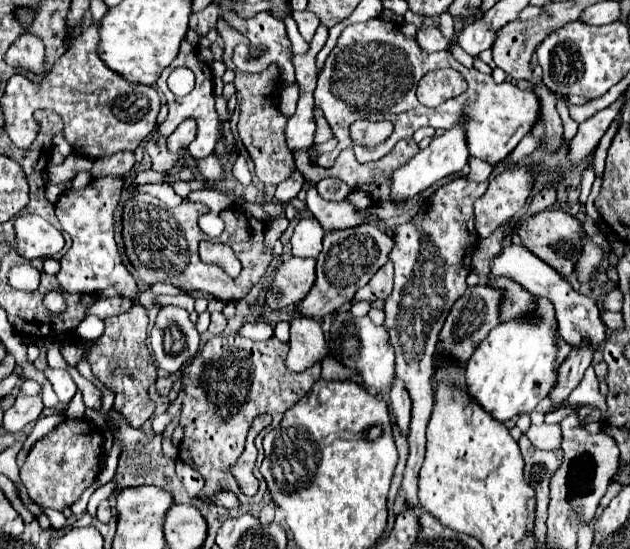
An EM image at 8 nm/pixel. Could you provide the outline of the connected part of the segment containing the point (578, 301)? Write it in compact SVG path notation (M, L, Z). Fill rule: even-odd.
M517 244L505 246L505 250L491 262L491 274L493 276L507 276L507 278L519 282L523 288L527 288L533 296L547 298L555 308L559 334L571 346L589 342L589 344L595 344L595 348L597 348L605 340L607 328L599 320L599 306L591 298L573 290L573 286L561 274L557 274L549 264L539 260L531 250L527 250L523 246L517 246Z

